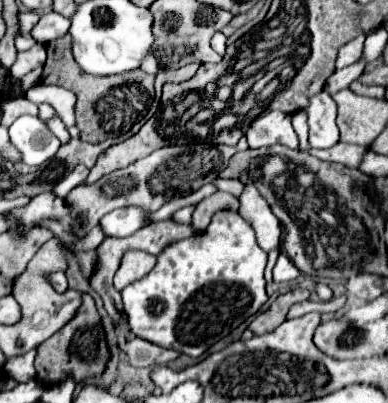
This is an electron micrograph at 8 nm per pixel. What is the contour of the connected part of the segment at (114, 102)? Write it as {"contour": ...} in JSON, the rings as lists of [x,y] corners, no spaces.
{"contour":[[[70,34],[46,44],[48,60],[44,64],[42,82],[56,84],[76,94],[76,126],[84,142],[102,142],[106,138],[118,138],[128,134],[136,124],[138,128],[148,120],[150,106],[154,102],[154,76],[144,70],[126,72],[120,76],[90,76],[78,68],[70,52]]]}

